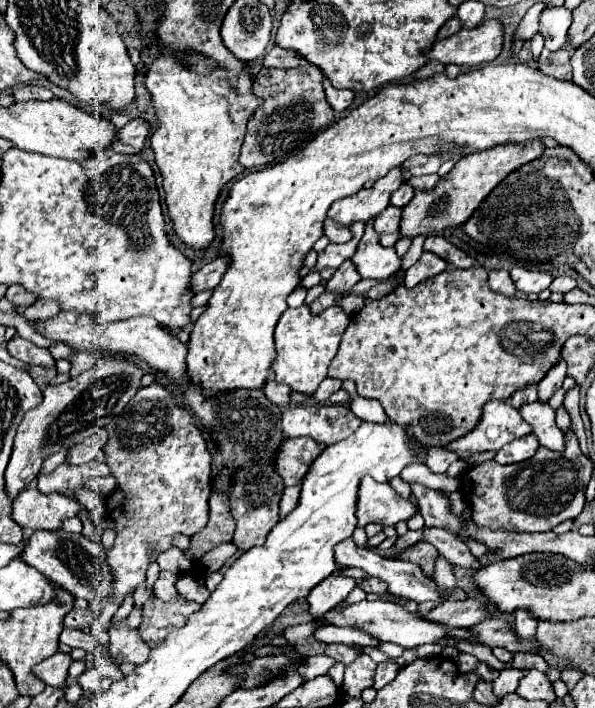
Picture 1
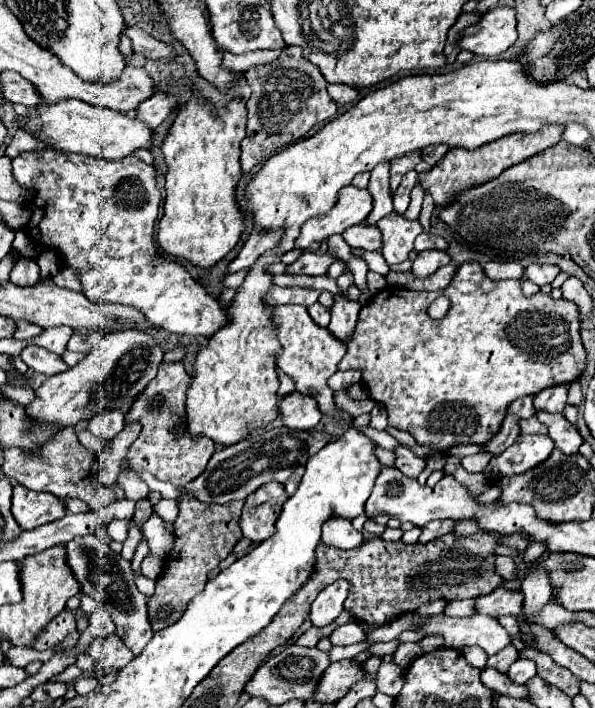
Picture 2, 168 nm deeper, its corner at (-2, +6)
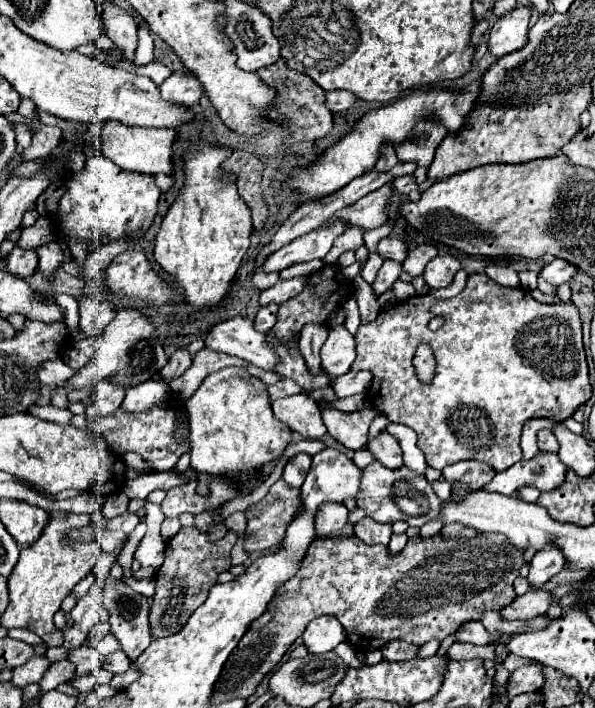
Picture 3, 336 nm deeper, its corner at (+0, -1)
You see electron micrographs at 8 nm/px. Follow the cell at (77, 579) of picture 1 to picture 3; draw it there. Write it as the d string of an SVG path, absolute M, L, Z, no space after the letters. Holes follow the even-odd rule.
M108 575L104 587L102 587L102 603L110 613L110 631L116 635L116 639L122 645L122 651L134 661L150 643L152 643L152 635L150 635L150 625L148 625L148 609L150 609L150 601L136 593L134 589L130 589L126 585L126 581L122 579L114 579L112 575Z

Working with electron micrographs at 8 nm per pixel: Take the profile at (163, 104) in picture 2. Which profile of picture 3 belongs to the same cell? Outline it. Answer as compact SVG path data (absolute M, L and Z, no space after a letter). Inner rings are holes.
M174 73L160 85L160 93L164 101L192 109L202 95L202 85L190 73Z

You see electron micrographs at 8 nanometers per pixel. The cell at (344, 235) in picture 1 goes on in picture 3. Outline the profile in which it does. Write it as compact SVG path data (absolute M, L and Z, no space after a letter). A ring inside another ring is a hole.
M384 237L378 241L376 245L376 253L384 259L396 259L396 261L404 261L408 247L404 241L400 239L392 239L392 237Z

